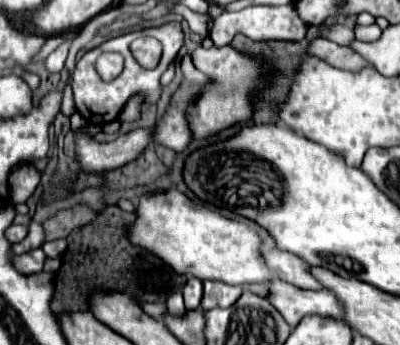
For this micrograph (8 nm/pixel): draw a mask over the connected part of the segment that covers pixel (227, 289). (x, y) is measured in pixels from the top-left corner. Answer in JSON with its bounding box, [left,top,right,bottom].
[201,280,243,310]

